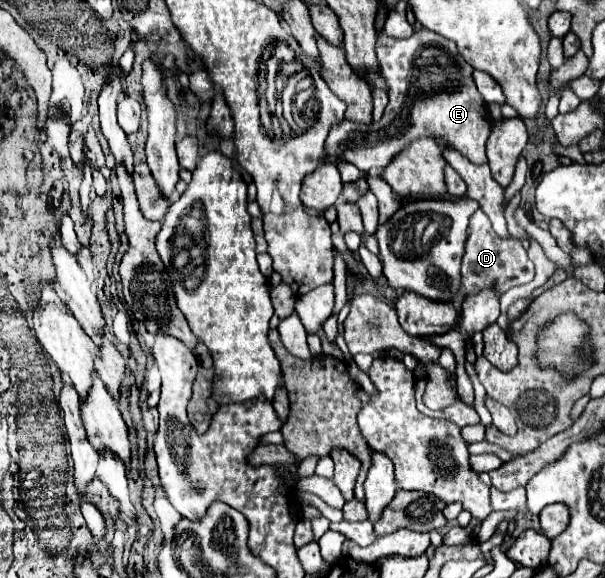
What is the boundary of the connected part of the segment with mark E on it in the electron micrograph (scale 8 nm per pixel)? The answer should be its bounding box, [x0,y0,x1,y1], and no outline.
[326,29,490,171]

